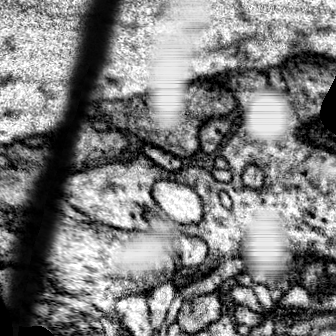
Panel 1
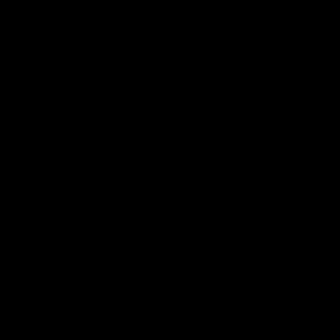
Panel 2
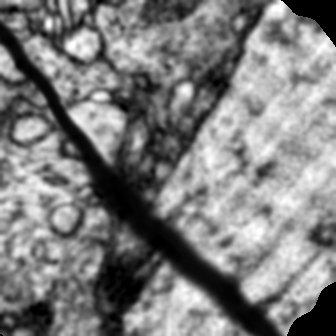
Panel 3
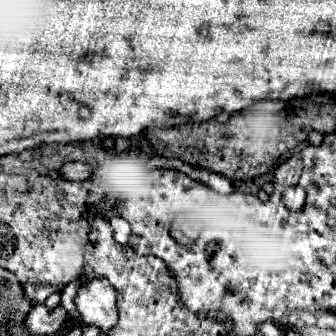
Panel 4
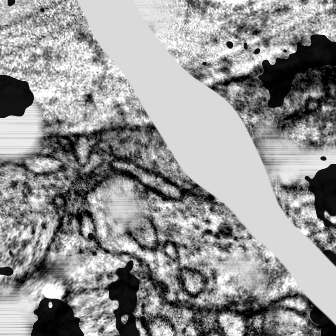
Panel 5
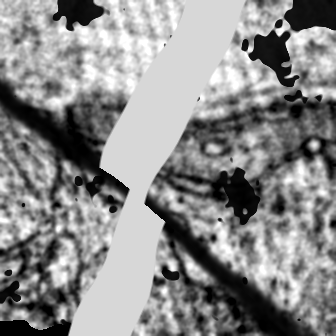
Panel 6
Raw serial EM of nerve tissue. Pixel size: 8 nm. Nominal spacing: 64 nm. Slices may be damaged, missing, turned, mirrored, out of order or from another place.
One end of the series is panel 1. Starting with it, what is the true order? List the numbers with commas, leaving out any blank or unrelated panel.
1, 3, 5, 4, 6

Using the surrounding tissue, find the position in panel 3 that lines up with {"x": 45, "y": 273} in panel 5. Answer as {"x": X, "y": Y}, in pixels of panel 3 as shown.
{"x": 89, "y": 56}

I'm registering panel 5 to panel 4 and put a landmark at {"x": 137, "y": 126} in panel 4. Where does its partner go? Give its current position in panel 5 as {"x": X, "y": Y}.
{"x": 93, "y": 125}

